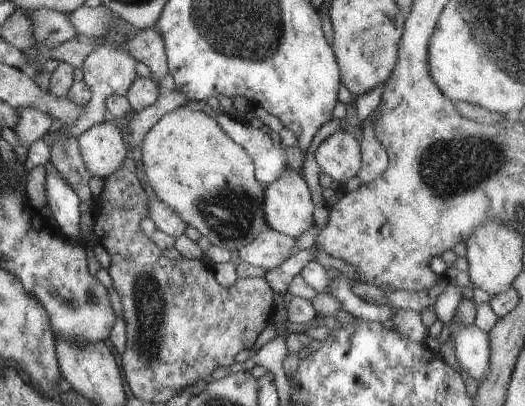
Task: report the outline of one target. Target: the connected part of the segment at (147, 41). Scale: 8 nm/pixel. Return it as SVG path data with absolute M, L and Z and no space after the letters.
M156 28L140 29L131 38L124 40L120 46L134 60L143 62L150 68L152 80L160 86L160 80L169 74L167 66L166 45L162 34Z

